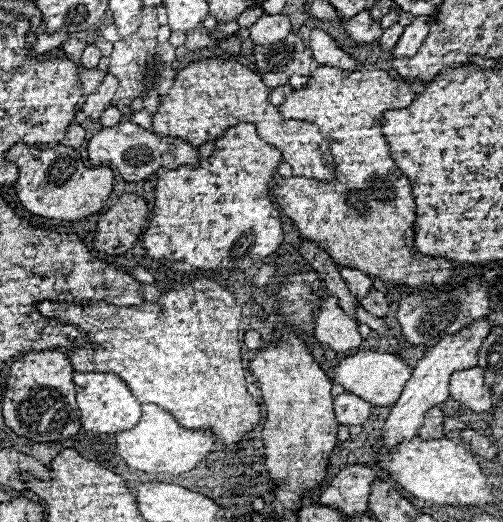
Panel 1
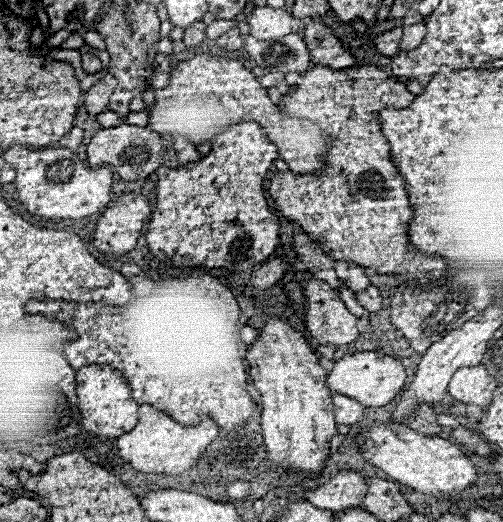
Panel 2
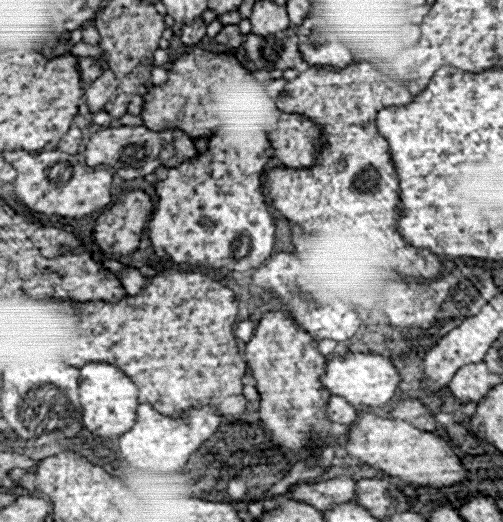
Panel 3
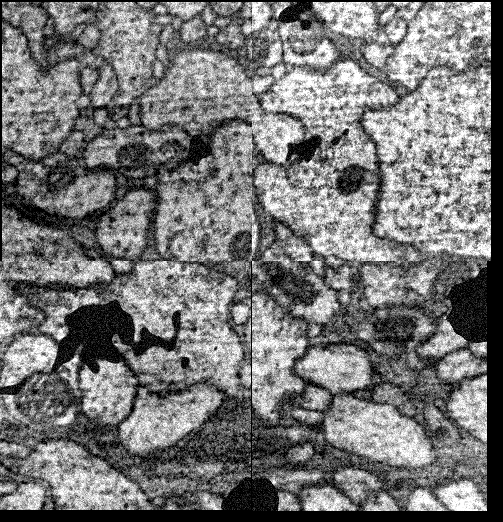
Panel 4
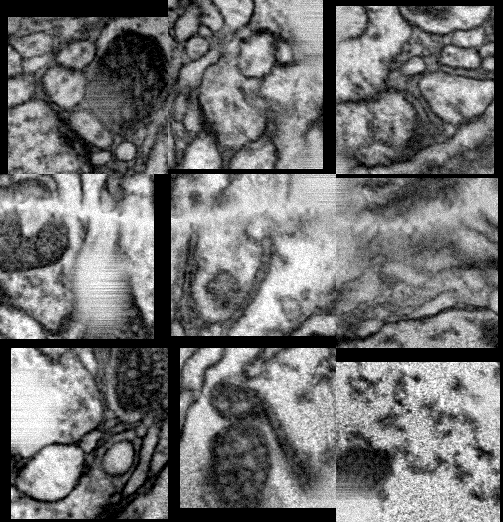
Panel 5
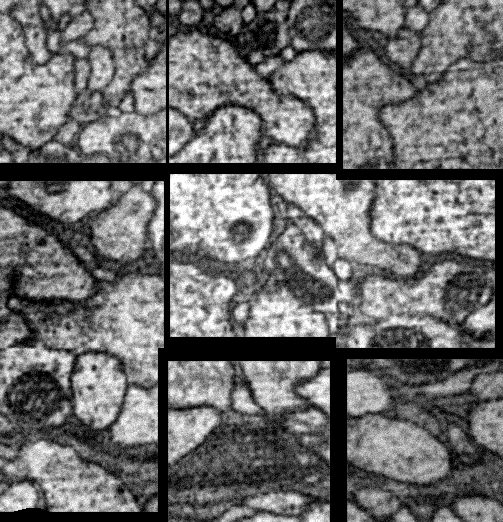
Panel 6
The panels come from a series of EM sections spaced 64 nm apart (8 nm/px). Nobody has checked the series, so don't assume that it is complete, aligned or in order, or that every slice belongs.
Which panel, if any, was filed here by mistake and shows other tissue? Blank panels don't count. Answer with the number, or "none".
5

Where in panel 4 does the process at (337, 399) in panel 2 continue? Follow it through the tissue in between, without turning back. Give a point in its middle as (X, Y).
(315, 398)

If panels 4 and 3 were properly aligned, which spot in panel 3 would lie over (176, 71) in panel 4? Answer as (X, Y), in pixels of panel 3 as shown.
(174, 69)

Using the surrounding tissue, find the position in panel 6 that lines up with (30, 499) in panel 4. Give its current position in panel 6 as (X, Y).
(21, 501)

